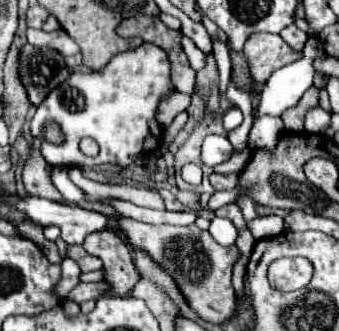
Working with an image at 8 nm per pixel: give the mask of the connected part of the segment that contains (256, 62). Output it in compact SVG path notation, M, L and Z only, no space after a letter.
M257 33L251 35L245 43L243 49L247 61L249 61L249 69L251 69L251 77L263 85L265 79L281 69L287 63L299 61L303 57L303 51L295 51L291 49L279 35L271 35L271 33Z

